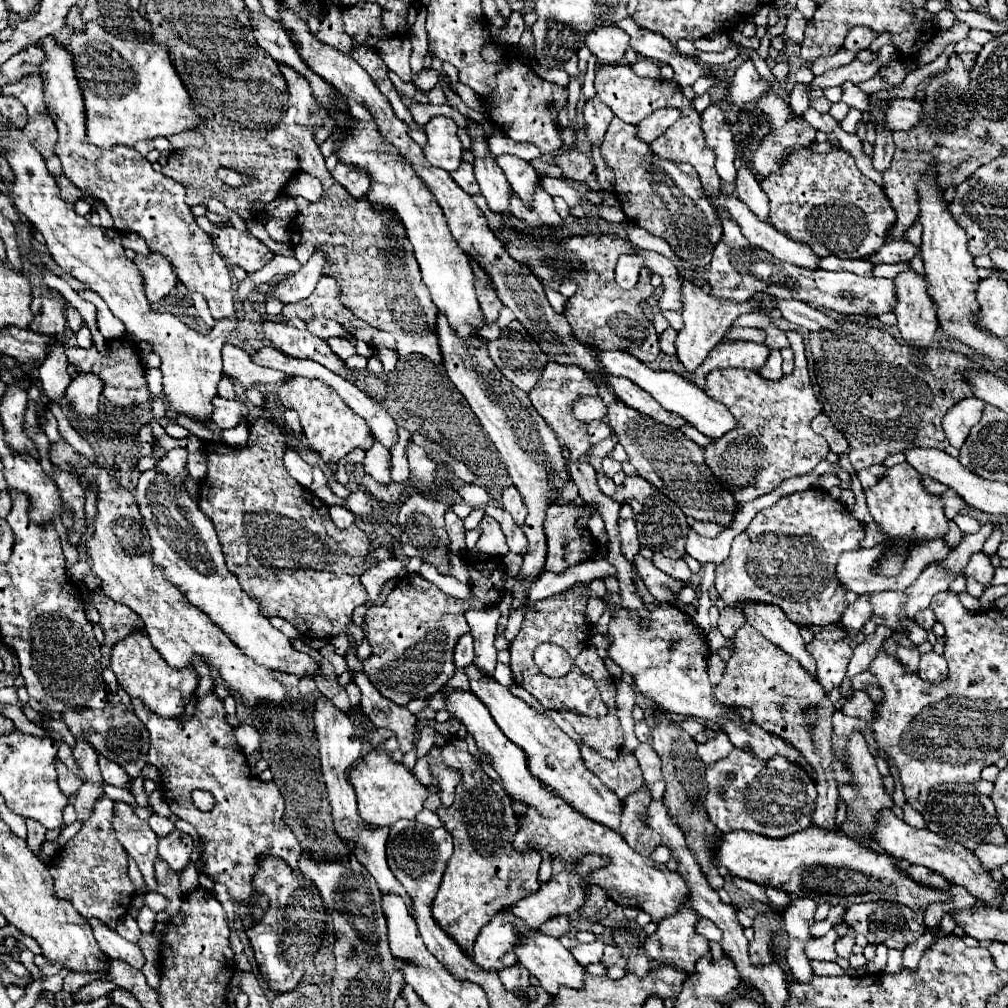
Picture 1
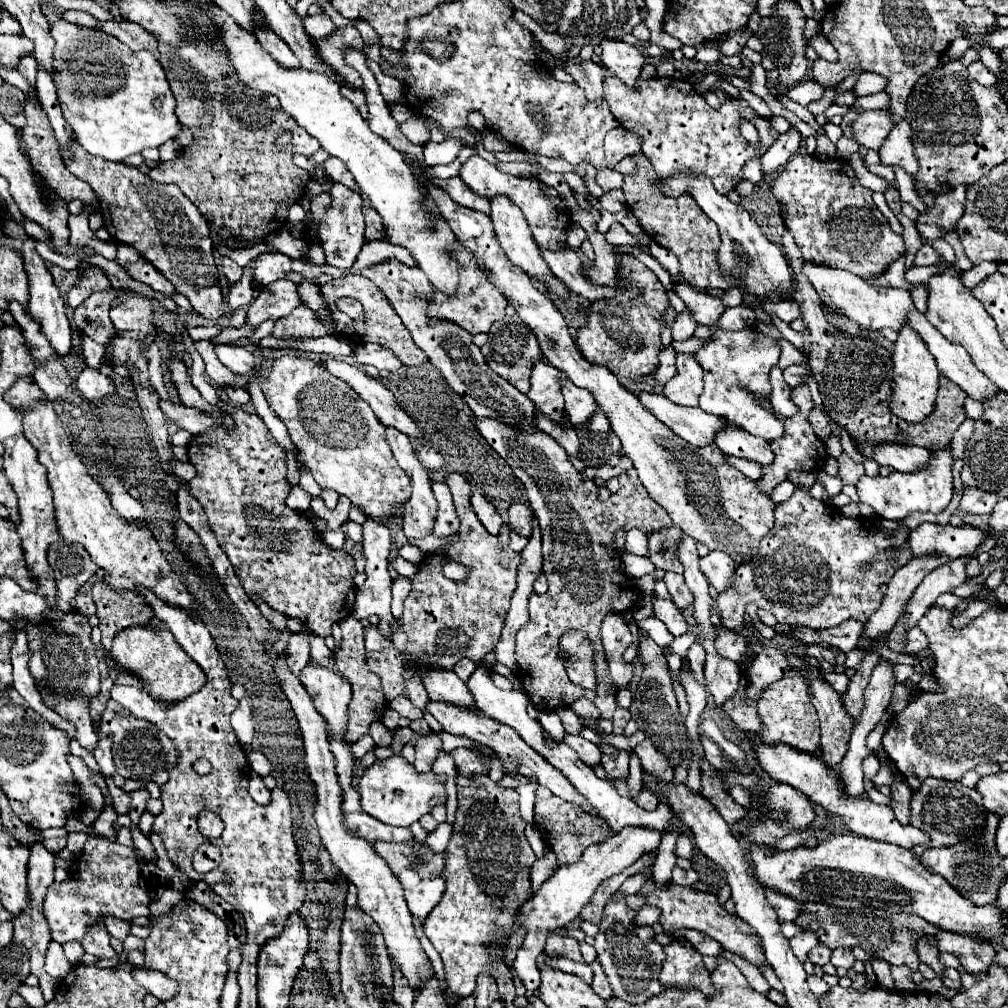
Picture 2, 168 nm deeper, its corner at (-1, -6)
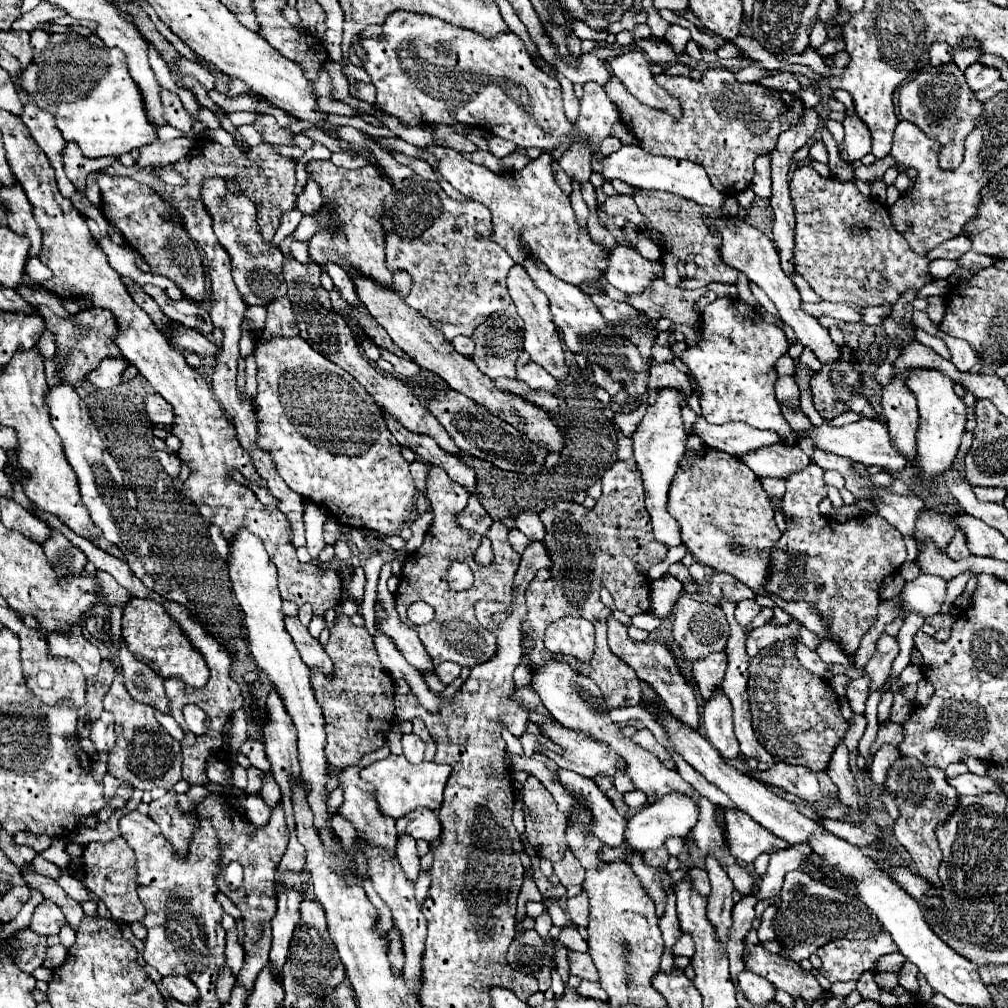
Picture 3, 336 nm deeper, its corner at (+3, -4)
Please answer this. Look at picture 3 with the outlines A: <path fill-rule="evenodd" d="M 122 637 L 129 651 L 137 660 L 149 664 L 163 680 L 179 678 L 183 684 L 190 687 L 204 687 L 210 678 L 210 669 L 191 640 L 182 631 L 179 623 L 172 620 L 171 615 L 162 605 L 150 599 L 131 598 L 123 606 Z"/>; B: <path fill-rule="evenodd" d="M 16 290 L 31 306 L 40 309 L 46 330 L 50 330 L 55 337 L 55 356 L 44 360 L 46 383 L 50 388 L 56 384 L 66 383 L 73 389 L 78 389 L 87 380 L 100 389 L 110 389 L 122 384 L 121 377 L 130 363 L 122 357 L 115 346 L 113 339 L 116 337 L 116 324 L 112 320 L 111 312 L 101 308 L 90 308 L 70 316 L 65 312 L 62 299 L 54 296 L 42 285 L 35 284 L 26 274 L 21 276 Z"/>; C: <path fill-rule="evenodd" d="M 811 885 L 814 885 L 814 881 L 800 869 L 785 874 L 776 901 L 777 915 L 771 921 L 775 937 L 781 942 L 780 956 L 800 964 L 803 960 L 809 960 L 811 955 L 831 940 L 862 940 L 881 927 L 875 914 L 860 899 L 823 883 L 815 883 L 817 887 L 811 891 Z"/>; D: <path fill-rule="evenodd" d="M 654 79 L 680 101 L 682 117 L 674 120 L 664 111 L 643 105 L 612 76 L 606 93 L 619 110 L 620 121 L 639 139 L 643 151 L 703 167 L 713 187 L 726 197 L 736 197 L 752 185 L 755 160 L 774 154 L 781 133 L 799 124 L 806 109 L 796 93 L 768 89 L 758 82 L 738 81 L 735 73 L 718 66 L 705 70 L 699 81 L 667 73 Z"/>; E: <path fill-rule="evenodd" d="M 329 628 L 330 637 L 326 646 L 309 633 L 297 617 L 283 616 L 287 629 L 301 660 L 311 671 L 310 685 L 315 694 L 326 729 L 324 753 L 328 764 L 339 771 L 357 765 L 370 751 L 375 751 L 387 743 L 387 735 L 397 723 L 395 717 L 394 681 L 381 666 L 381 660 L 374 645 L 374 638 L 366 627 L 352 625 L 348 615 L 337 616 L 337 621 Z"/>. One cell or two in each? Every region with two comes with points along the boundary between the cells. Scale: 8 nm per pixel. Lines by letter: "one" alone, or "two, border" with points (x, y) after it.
A: one
B: two, border (121, 356), (105, 356), (87, 375), (87, 379)
C: one
D: one
E: two, border (325, 646), (326, 654), (332, 663), (332, 673), (326, 675), (315, 667), (310, 668)

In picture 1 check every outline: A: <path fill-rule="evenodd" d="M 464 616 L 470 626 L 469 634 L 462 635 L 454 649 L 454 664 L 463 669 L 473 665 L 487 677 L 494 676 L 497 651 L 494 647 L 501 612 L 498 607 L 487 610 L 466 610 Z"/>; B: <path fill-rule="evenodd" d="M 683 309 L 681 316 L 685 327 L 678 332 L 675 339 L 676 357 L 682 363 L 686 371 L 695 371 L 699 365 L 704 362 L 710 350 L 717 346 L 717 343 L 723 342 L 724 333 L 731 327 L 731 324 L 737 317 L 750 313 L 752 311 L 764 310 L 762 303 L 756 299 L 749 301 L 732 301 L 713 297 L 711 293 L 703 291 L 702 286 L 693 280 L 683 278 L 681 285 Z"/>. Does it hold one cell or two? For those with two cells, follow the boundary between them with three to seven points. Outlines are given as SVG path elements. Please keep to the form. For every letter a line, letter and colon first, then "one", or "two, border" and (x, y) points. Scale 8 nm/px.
A: two, border (468, 634), (472, 637), (473, 658), (471, 661), (473, 663)
B: one

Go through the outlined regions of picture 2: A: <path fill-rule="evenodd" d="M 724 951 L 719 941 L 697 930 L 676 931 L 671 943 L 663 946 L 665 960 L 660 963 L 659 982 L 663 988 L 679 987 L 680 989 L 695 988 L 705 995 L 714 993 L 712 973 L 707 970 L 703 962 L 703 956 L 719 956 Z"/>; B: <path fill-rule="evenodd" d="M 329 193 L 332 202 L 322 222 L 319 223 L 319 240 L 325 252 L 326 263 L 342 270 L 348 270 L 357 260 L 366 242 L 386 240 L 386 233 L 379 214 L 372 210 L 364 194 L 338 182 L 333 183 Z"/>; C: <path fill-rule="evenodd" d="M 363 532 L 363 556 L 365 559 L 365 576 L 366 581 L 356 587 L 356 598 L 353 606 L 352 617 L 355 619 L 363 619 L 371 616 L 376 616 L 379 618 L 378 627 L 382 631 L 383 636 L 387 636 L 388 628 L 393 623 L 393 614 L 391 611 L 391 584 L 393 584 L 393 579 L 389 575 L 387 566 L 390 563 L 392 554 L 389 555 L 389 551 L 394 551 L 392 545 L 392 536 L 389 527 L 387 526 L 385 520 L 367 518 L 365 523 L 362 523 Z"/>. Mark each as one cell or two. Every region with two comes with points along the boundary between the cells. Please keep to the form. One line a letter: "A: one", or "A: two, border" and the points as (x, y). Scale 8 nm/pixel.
A: two, border (673, 936), (686, 938), (704, 955)
B: two, border (361, 194), (360, 196), (363, 199), (362, 215), (365, 224), (364, 237), (366, 241)
C: one

